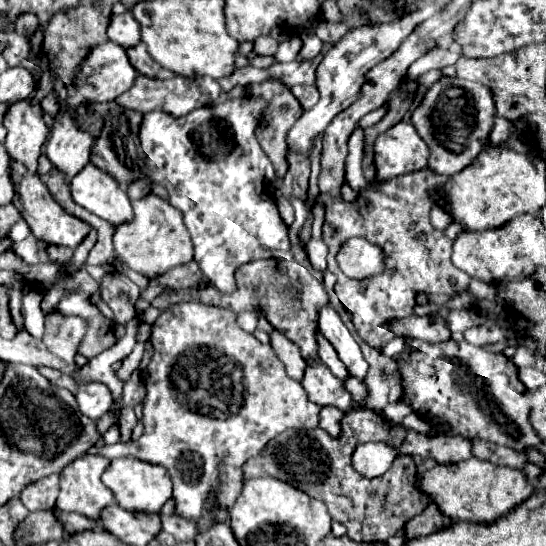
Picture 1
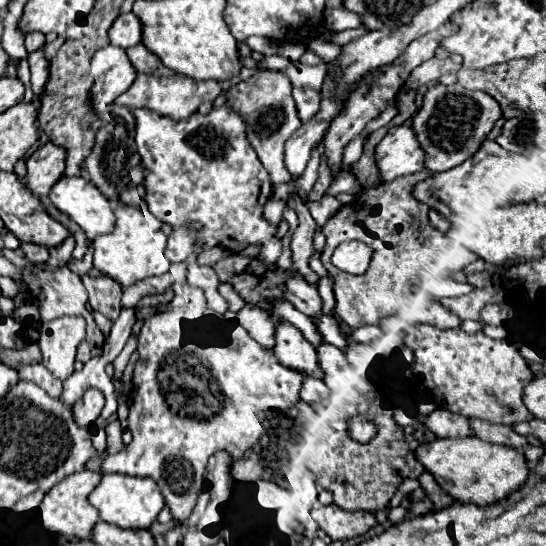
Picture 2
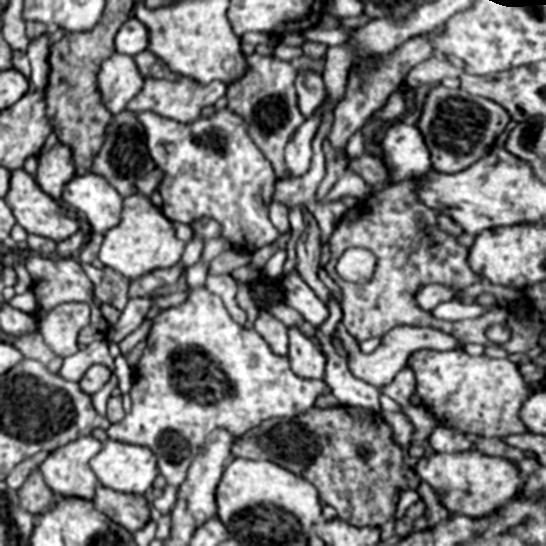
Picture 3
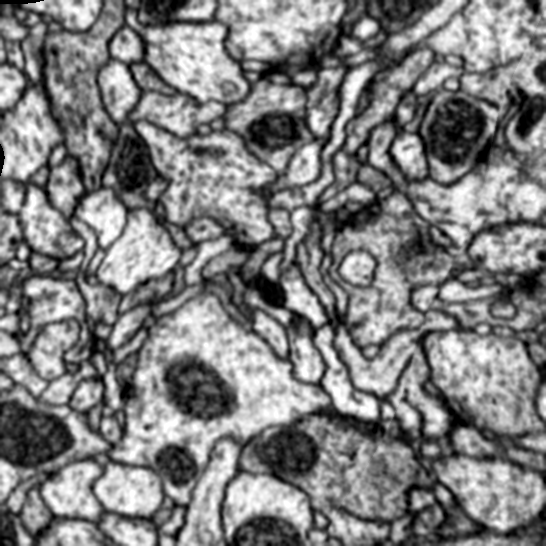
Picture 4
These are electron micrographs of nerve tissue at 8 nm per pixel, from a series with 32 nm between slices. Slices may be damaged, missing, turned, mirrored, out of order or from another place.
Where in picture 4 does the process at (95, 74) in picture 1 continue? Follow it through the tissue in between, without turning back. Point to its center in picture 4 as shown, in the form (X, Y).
(119, 90)

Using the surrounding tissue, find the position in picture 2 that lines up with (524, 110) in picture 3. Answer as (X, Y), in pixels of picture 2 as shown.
(518, 103)

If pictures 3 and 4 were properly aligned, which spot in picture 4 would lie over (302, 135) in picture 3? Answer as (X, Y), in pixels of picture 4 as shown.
(310, 148)

